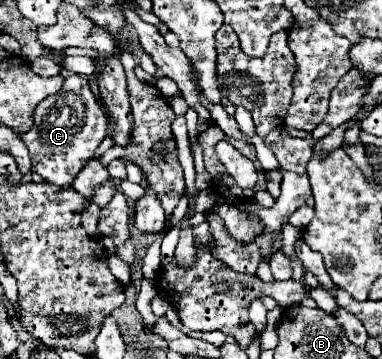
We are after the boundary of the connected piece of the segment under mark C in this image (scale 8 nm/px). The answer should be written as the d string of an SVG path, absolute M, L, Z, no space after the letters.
M73 74L65 78L61 92L39 102L33 112L33 128L29 132L21 132L19 138L29 148L33 172L37 172L49 184L67 188L77 178L79 170L95 156L95 150L105 138L107 128L109 120L91 92L89 80L85 76Z

